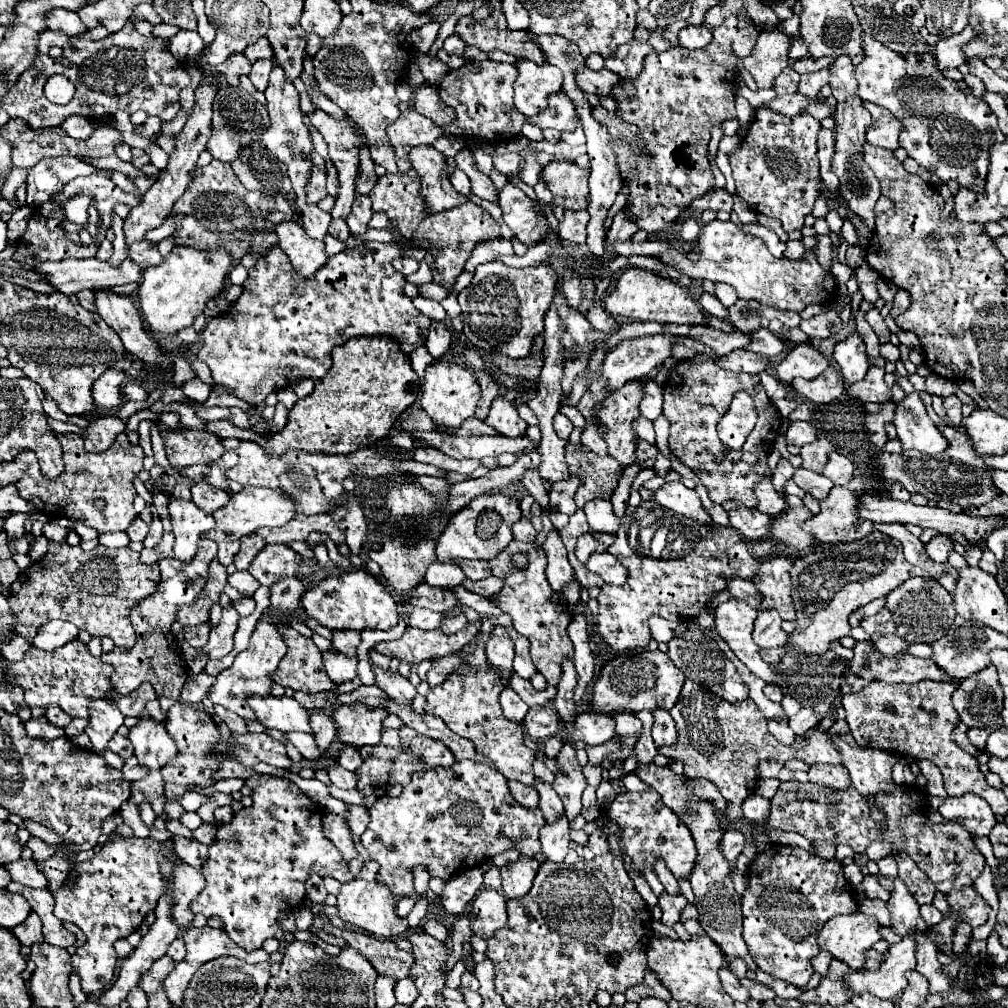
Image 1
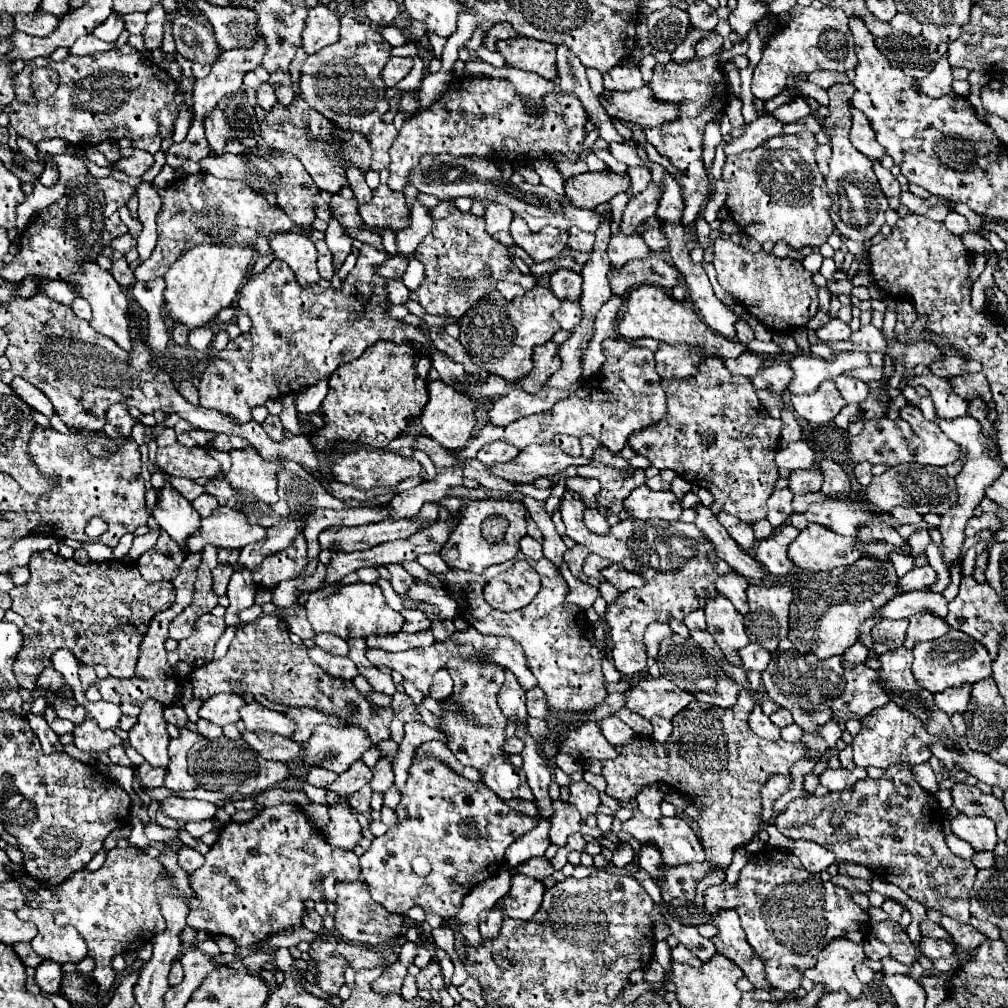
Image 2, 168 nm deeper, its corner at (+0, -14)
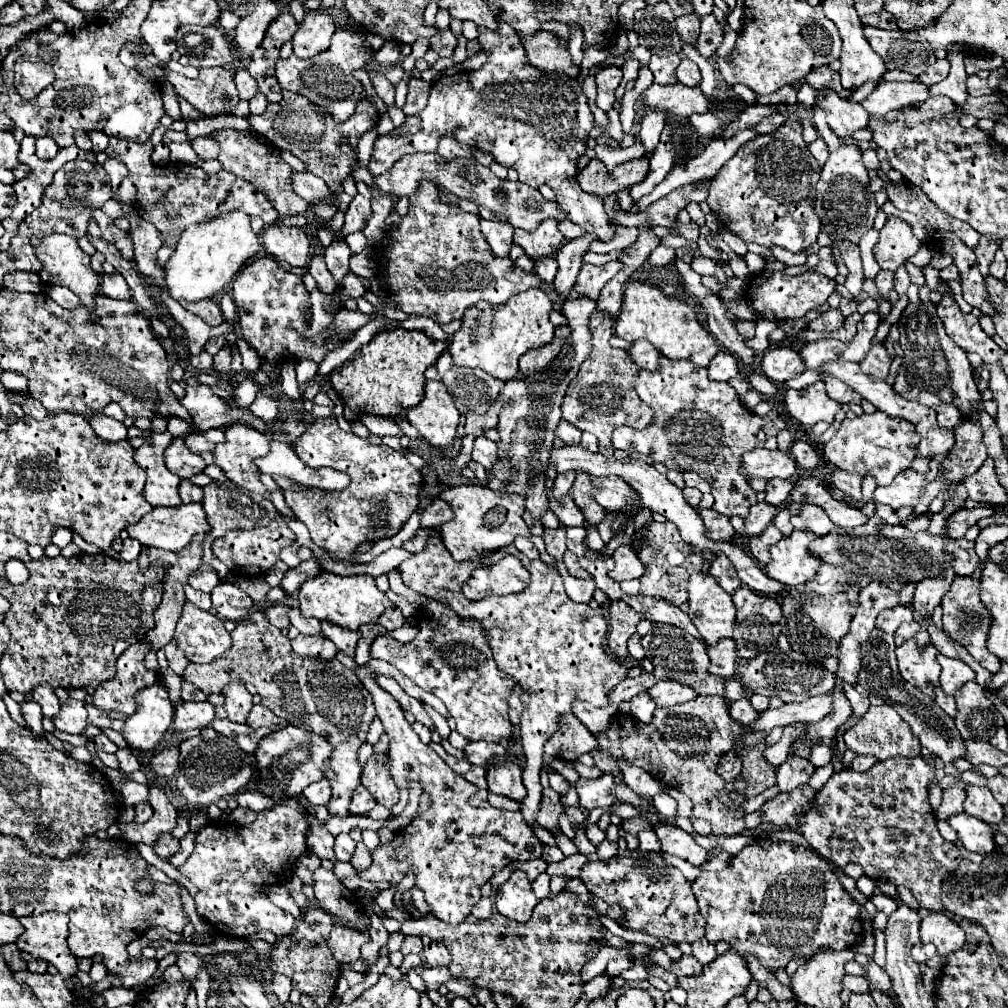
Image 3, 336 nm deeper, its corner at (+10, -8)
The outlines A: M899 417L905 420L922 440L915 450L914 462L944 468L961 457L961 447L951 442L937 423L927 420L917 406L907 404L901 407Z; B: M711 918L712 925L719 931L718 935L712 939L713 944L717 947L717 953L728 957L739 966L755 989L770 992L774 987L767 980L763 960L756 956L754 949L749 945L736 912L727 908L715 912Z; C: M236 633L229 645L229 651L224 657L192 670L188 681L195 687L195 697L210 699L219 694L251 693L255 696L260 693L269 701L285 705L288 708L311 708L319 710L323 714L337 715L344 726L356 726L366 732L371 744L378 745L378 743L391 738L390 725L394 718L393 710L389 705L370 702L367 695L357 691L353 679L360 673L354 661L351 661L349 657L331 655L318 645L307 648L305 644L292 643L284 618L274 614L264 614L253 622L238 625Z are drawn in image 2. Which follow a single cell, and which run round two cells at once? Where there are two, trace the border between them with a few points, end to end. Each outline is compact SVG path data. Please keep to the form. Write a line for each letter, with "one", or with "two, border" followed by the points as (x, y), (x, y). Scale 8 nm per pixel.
A: one
B: one
C: two, border (308, 648), (308, 655), (324, 670), (330, 674), (352, 680)

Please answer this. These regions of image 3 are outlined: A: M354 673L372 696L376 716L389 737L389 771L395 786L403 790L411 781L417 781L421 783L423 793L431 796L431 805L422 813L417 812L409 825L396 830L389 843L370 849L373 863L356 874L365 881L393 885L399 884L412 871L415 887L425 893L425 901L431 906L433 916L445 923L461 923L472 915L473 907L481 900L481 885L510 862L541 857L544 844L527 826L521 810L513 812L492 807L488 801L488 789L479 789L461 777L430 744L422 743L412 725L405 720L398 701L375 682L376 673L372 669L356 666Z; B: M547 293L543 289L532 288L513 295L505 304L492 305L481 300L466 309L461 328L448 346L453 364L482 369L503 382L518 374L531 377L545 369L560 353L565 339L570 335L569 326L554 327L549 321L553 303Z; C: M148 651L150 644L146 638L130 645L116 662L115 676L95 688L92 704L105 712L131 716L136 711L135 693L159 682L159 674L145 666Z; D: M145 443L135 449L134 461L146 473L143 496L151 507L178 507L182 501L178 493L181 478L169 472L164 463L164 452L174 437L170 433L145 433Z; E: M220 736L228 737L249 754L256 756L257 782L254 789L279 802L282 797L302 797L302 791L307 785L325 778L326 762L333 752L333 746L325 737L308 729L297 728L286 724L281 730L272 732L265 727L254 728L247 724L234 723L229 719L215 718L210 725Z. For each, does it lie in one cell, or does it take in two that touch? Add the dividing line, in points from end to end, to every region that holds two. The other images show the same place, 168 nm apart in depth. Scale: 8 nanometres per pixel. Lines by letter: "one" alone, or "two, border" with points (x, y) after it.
A: one
B: two, border (556, 327), (550, 341), (539, 347), (529, 349), (518, 360), (518, 373)
C: one
D: one
E: two, border (271, 732), (257, 745), (254, 753)

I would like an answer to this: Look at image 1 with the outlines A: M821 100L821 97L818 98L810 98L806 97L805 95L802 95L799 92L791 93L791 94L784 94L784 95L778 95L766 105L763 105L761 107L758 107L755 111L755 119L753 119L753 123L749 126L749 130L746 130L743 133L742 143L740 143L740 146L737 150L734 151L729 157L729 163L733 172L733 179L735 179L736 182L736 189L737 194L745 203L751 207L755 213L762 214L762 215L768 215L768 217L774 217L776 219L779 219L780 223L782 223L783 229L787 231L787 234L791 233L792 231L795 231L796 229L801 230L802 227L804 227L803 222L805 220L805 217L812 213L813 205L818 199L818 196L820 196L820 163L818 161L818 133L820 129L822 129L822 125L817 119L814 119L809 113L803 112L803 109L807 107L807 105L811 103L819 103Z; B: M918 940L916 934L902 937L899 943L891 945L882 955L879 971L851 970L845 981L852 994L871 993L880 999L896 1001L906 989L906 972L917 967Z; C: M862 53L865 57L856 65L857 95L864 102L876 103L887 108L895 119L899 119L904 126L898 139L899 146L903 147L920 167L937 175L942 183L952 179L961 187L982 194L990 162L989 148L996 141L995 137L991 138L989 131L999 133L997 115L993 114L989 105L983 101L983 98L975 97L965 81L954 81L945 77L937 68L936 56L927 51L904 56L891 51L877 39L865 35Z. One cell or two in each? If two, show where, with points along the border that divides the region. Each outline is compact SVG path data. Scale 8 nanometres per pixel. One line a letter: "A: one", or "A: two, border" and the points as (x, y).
A: two, border (766, 105), (776, 112), (781, 112), (787, 116), (794, 116), (802, 112)
B: one
C: one

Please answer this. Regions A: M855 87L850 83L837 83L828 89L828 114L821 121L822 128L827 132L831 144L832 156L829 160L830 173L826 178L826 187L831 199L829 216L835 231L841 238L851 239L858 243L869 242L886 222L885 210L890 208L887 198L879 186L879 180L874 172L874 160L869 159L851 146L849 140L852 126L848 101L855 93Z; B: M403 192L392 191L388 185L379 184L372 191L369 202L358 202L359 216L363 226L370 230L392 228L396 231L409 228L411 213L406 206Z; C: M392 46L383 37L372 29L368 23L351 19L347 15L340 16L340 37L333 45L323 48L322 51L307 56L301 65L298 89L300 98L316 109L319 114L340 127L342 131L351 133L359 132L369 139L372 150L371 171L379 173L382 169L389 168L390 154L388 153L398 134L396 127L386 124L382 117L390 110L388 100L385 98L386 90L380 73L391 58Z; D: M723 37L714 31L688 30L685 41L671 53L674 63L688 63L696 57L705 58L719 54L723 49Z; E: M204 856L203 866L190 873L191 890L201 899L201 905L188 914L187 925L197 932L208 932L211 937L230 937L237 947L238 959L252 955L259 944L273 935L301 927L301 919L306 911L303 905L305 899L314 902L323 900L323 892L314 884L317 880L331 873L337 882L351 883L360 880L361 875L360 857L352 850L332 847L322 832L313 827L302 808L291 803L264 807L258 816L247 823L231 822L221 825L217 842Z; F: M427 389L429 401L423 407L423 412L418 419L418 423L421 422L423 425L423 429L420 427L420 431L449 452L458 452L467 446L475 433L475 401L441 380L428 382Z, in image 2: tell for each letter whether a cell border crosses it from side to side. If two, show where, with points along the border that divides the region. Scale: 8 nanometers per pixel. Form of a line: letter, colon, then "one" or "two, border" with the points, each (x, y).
A: one
B: one
C: one
D: two, border (712, 31), (704, 35), (696, 43), (696, 55)
E: one
F: one

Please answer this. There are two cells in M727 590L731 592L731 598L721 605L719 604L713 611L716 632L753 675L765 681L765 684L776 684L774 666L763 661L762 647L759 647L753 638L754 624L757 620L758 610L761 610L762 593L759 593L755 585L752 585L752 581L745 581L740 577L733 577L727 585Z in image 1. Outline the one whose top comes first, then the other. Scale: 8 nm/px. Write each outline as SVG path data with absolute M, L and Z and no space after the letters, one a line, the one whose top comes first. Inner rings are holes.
M733 577L727 585L727 590L731 592L731 597L744 601L753 609L761 610L762 593L757 591L752 581L745 581L740 577Z
M729 598L714 609L715 629L749 671L765 684L776 684L774 666L761 657L762 647L753 638L758 610L740 599Z

